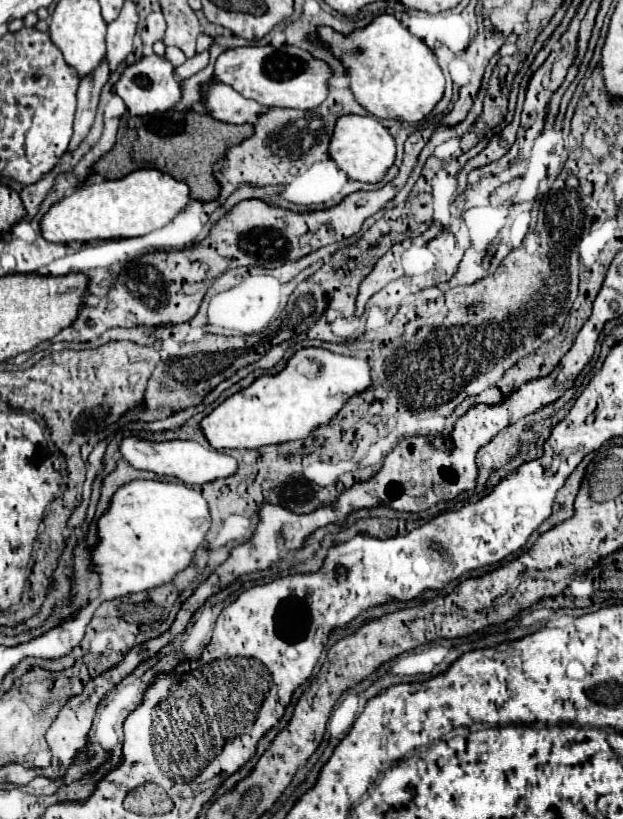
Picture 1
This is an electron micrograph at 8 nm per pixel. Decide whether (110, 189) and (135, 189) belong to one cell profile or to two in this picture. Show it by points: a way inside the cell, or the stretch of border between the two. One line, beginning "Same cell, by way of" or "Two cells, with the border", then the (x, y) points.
Same cell, by way of (123, 192)

